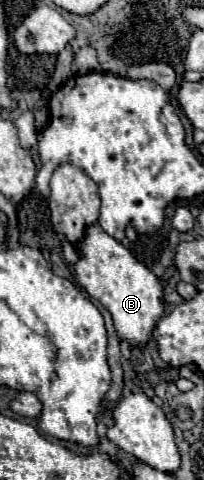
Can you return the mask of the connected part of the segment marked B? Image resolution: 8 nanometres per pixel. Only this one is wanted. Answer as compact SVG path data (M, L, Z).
M97 223L87 227L85 239L77 245L77 251L79 261L73 265L73 269L79 285L111 313L119 339L141 349L151 339L157 319L161 319L165 313L163 285L143 263L131 255L129 249L107 235Z

